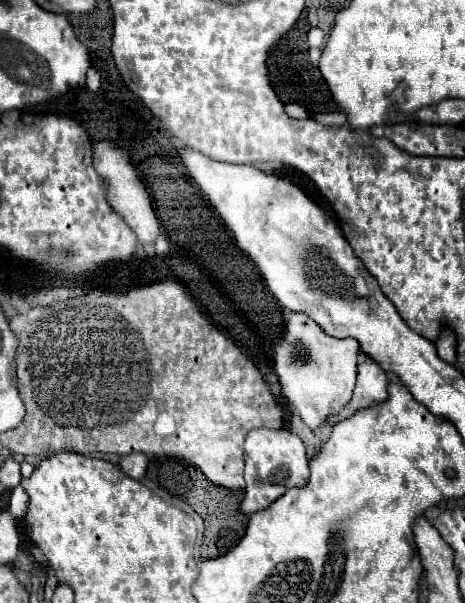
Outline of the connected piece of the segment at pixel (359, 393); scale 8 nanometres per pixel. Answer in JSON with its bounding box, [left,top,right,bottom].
[335,360,389,422]

